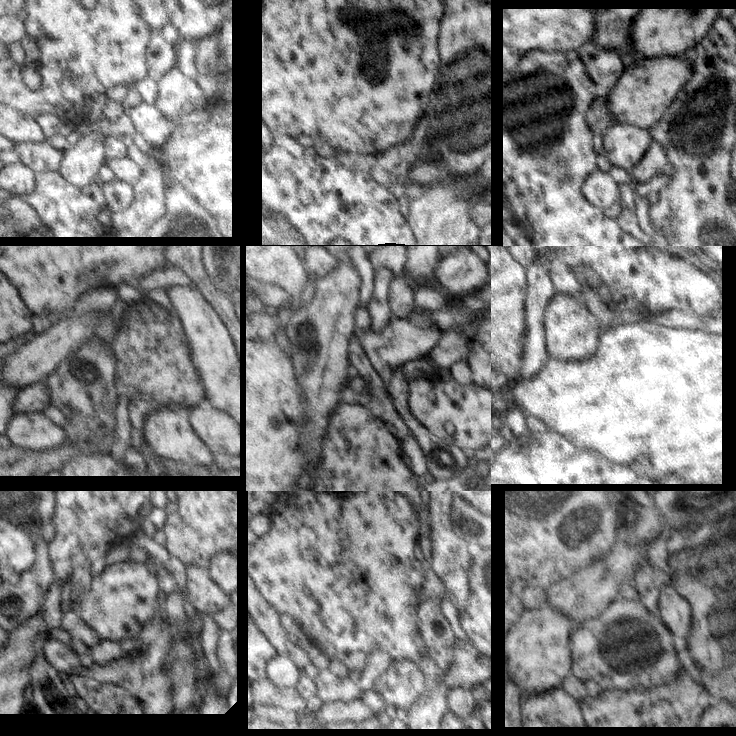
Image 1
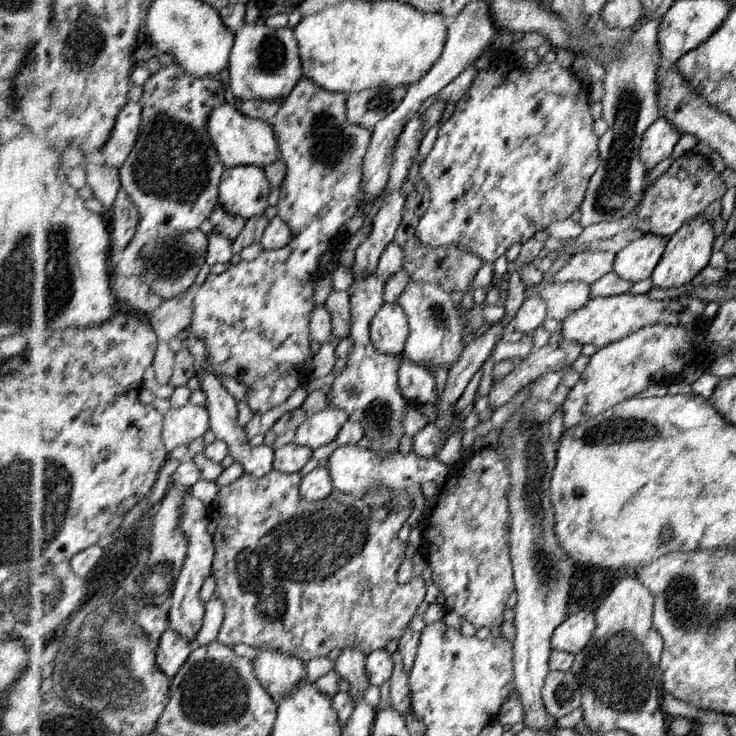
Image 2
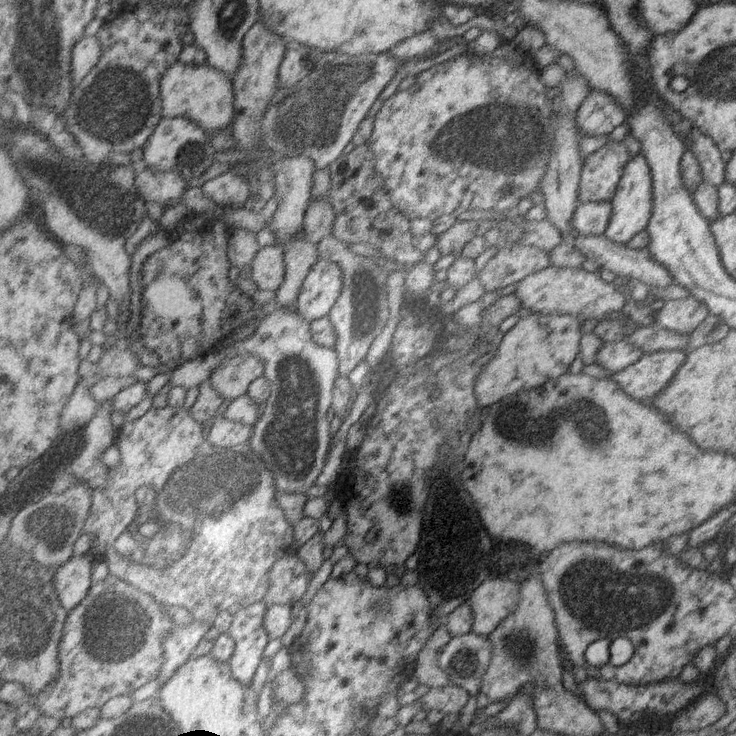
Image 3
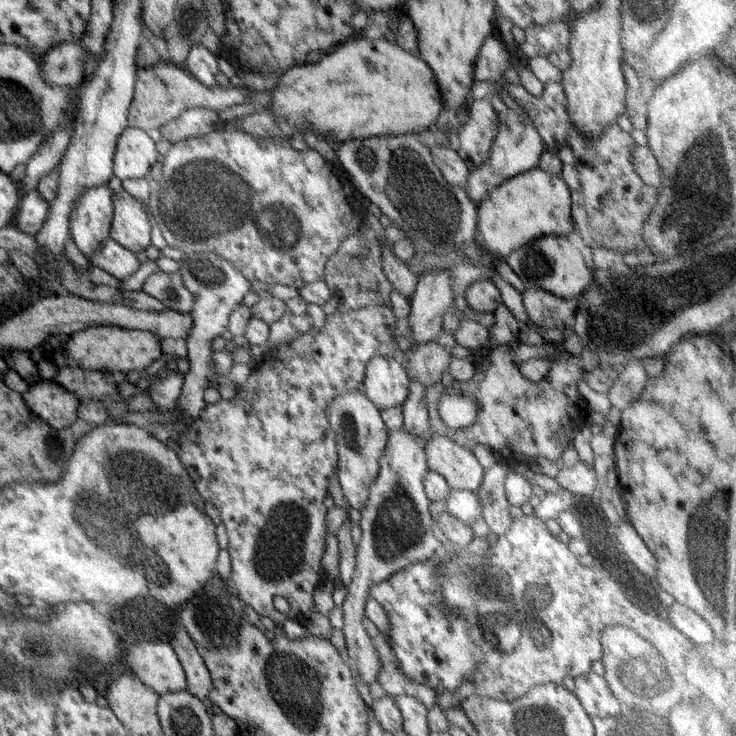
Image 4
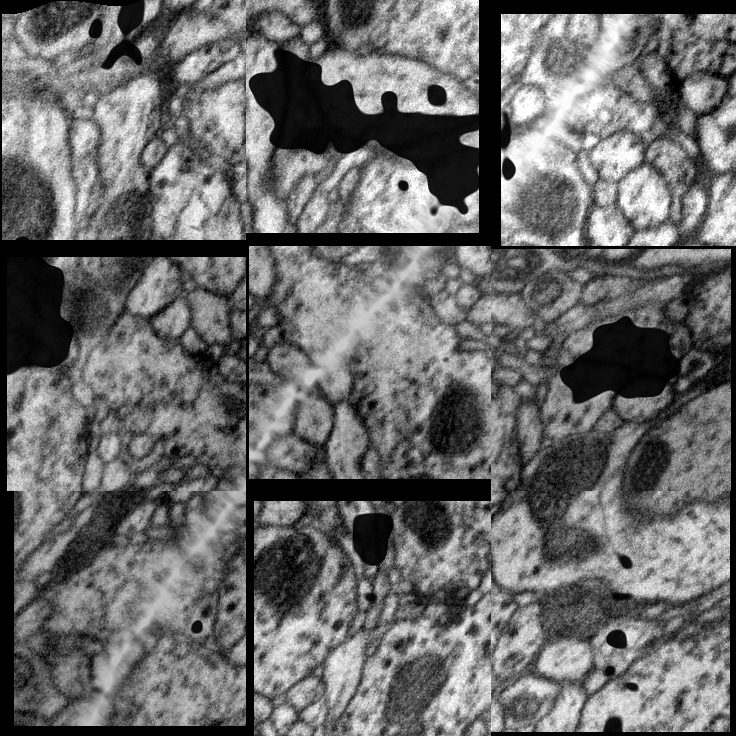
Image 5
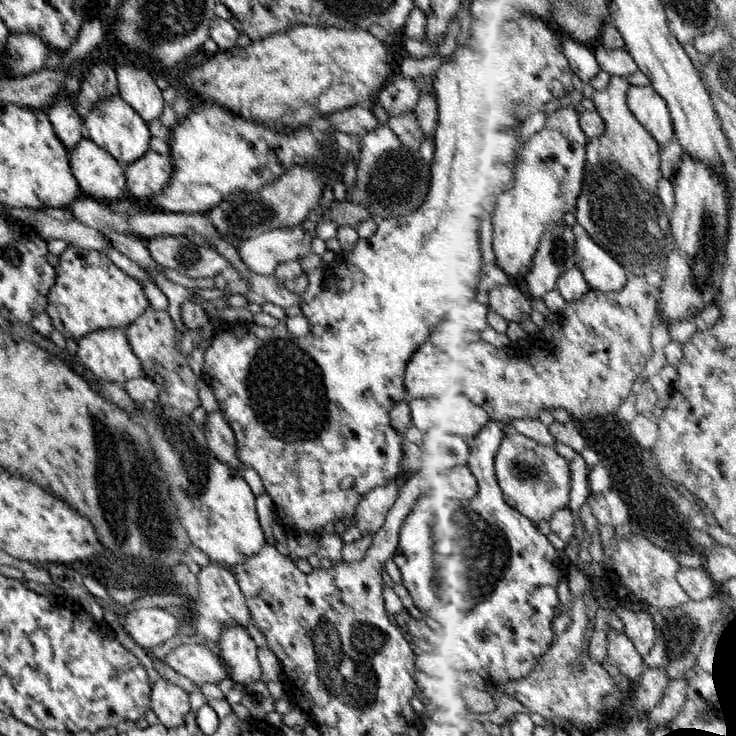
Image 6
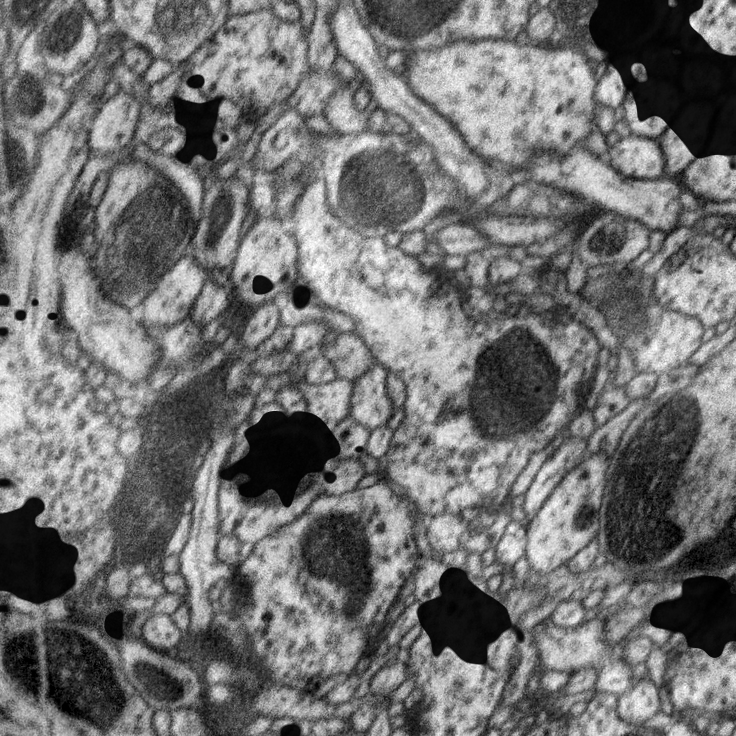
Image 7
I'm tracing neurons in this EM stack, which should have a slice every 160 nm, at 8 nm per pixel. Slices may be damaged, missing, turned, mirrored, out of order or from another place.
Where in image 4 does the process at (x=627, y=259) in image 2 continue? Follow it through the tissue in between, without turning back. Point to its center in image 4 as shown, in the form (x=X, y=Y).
(x=110, y=257)

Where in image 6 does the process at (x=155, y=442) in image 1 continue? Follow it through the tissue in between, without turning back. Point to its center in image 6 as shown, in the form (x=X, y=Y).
(x=111, y=126)

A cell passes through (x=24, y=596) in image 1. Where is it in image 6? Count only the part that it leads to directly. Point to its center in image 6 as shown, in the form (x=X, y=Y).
(x=196, y=662)

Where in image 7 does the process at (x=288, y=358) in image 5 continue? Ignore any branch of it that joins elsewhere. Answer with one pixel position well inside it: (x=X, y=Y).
(x=351, y=356)

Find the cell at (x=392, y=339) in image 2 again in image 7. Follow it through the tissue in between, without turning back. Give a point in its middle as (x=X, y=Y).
(x=372, y=406)

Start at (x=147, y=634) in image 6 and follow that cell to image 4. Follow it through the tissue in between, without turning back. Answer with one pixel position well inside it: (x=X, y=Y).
(x=154, y=665)

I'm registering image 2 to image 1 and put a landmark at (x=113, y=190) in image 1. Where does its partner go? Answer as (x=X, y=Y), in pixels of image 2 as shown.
(x=221, y=486)

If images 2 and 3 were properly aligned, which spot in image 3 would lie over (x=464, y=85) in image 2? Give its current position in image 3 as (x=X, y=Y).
(x=415, y=46)

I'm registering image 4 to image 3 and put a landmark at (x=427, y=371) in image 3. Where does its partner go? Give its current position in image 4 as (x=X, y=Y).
(x=268, y=440)

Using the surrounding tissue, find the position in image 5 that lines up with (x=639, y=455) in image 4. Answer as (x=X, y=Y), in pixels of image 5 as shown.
(x=70, y=454)

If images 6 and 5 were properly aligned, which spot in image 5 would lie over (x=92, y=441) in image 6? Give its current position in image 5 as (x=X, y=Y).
(x=649, y=483)

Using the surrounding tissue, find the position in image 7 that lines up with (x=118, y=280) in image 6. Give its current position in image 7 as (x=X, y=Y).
(x=660, y=267)

